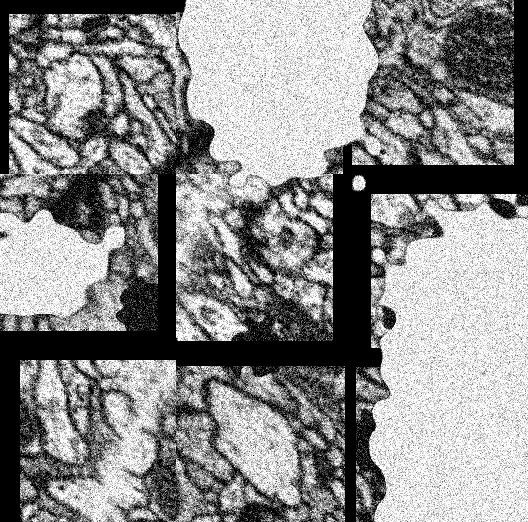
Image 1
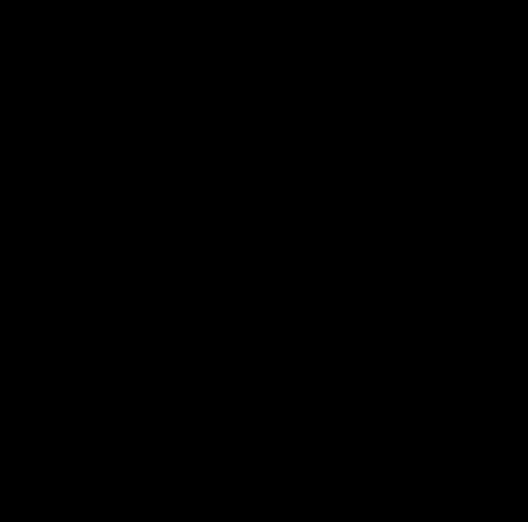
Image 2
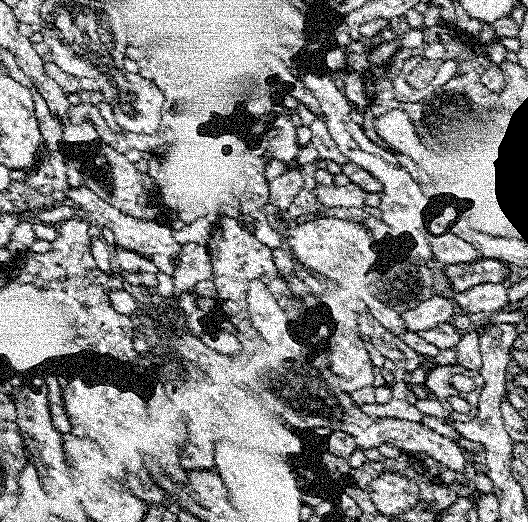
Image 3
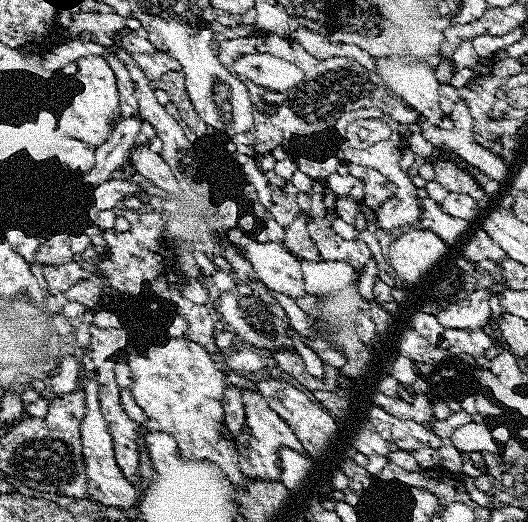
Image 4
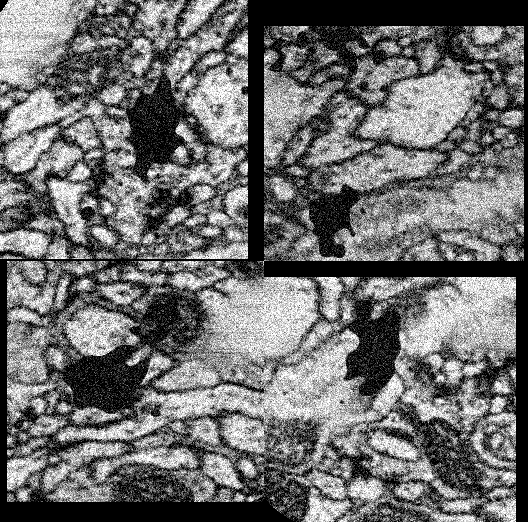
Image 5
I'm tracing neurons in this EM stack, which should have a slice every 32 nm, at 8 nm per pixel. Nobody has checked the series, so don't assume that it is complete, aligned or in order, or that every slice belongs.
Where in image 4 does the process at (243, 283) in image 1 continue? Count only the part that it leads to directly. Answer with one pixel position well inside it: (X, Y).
(314, 364)

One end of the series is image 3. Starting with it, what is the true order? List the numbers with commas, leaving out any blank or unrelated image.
3, 5, 4, 1

